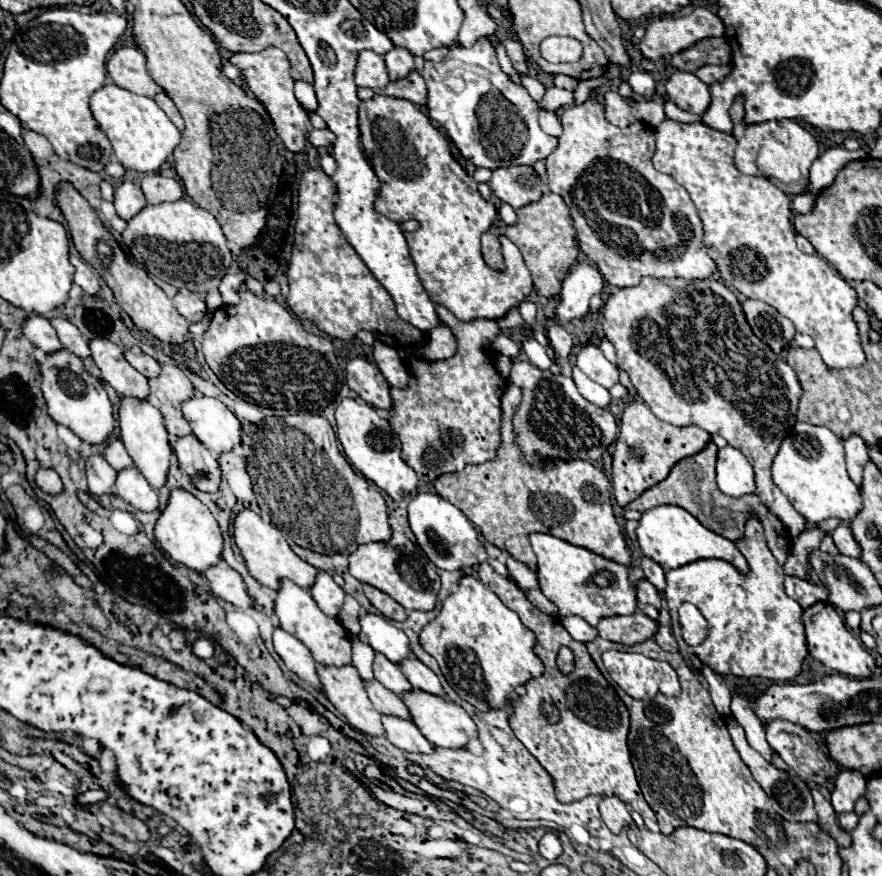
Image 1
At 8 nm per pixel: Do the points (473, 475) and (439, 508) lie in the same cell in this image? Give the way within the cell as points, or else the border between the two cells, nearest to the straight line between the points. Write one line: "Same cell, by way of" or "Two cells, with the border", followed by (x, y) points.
Two cells, with the border (434, 491), (442, 496), (444, 500), (454, 504), (458, 510), (461, 510), (462, 514), (468, 518), (481, 535)

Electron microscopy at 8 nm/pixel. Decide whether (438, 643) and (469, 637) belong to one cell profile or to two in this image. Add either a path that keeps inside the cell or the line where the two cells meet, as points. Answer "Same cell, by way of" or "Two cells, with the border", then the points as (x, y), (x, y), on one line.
Same cell, by way of (453, 636)

